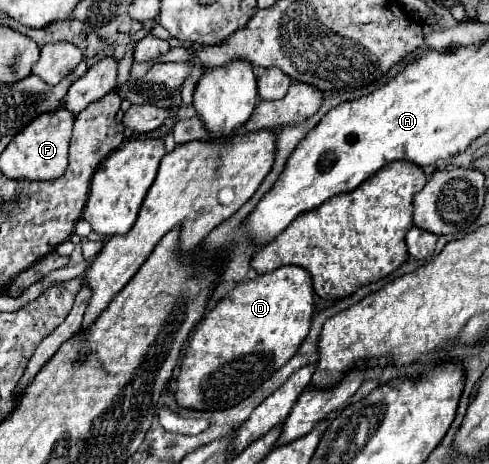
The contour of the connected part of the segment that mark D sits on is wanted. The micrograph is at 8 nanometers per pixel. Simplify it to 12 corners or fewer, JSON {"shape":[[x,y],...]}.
{"shape":[[292,265],[240,281],[194,327],[176,403],[244,401],[314,315]]}

